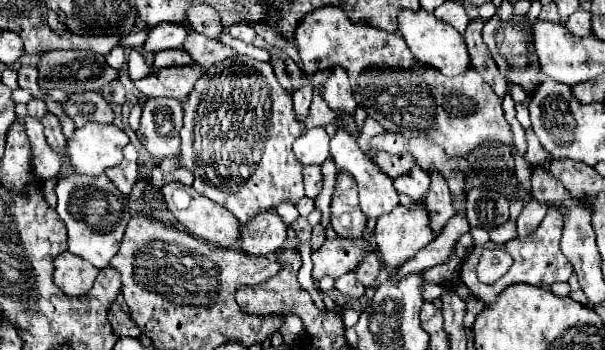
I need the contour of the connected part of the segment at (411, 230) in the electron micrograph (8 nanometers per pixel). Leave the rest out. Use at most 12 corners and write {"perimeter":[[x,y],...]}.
{"perimeter":[[423,201],[375,227],[377,255],[397,269],[435,239]]}

